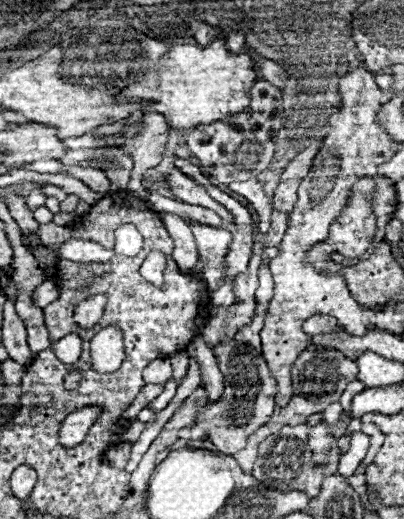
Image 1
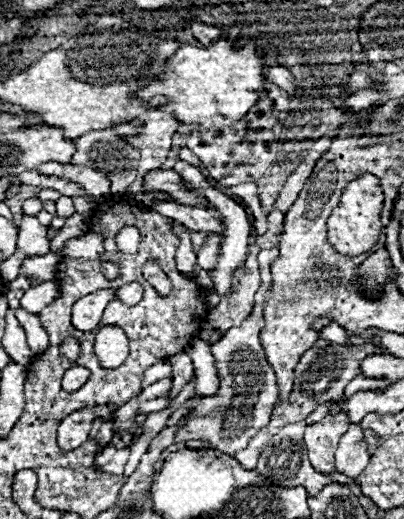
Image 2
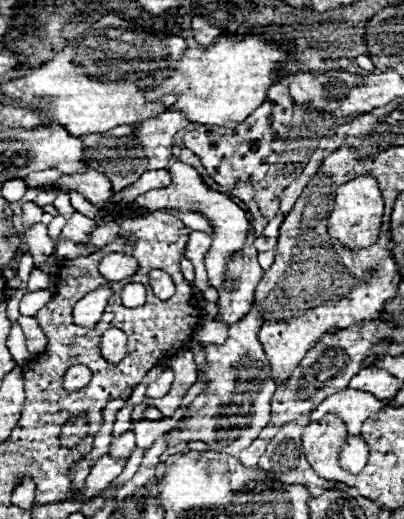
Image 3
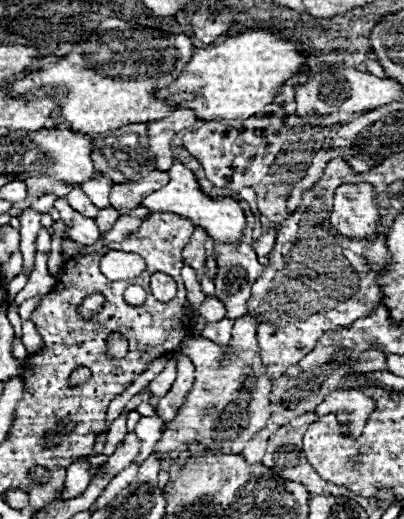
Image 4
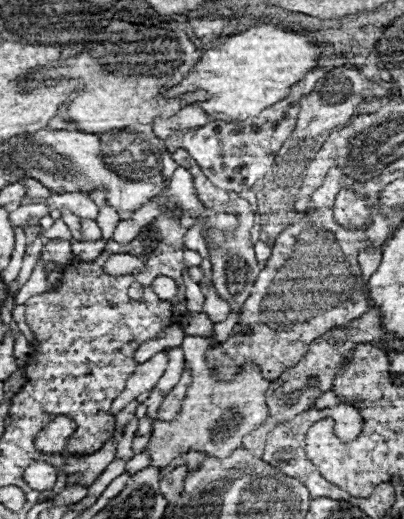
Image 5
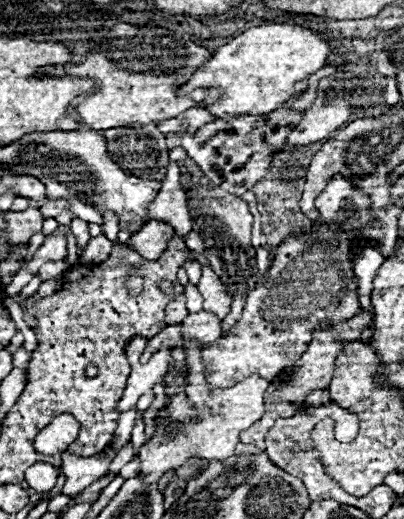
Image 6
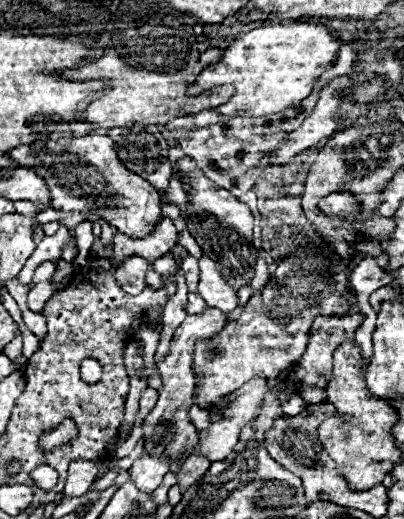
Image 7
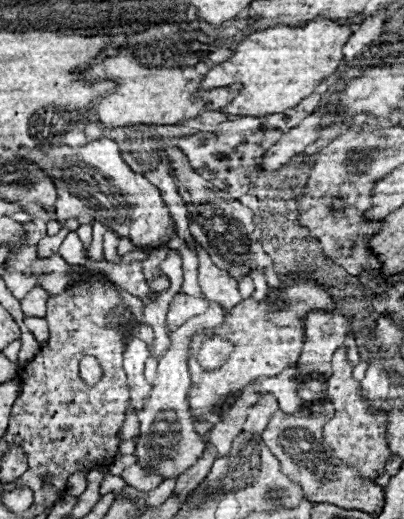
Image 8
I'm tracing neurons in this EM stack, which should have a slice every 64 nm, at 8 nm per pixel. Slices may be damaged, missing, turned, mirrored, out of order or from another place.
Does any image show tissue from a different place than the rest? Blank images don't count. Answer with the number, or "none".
none

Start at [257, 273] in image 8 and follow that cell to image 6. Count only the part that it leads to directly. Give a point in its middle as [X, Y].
[264, 258]

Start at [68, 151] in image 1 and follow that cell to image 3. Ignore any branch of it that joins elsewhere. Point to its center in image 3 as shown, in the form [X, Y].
[118, 154]

